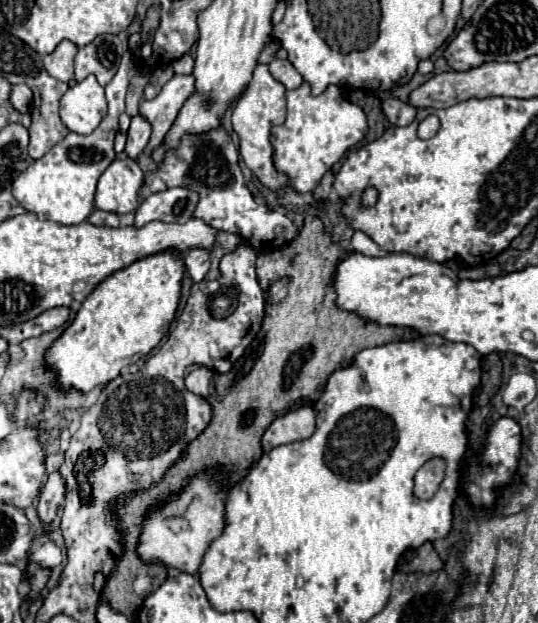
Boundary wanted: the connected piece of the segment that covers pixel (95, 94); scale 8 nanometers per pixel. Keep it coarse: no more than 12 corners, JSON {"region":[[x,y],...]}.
{"region":[[95,77],[75,83],[61,99],[61,121],[91,133],[105,113]]}

